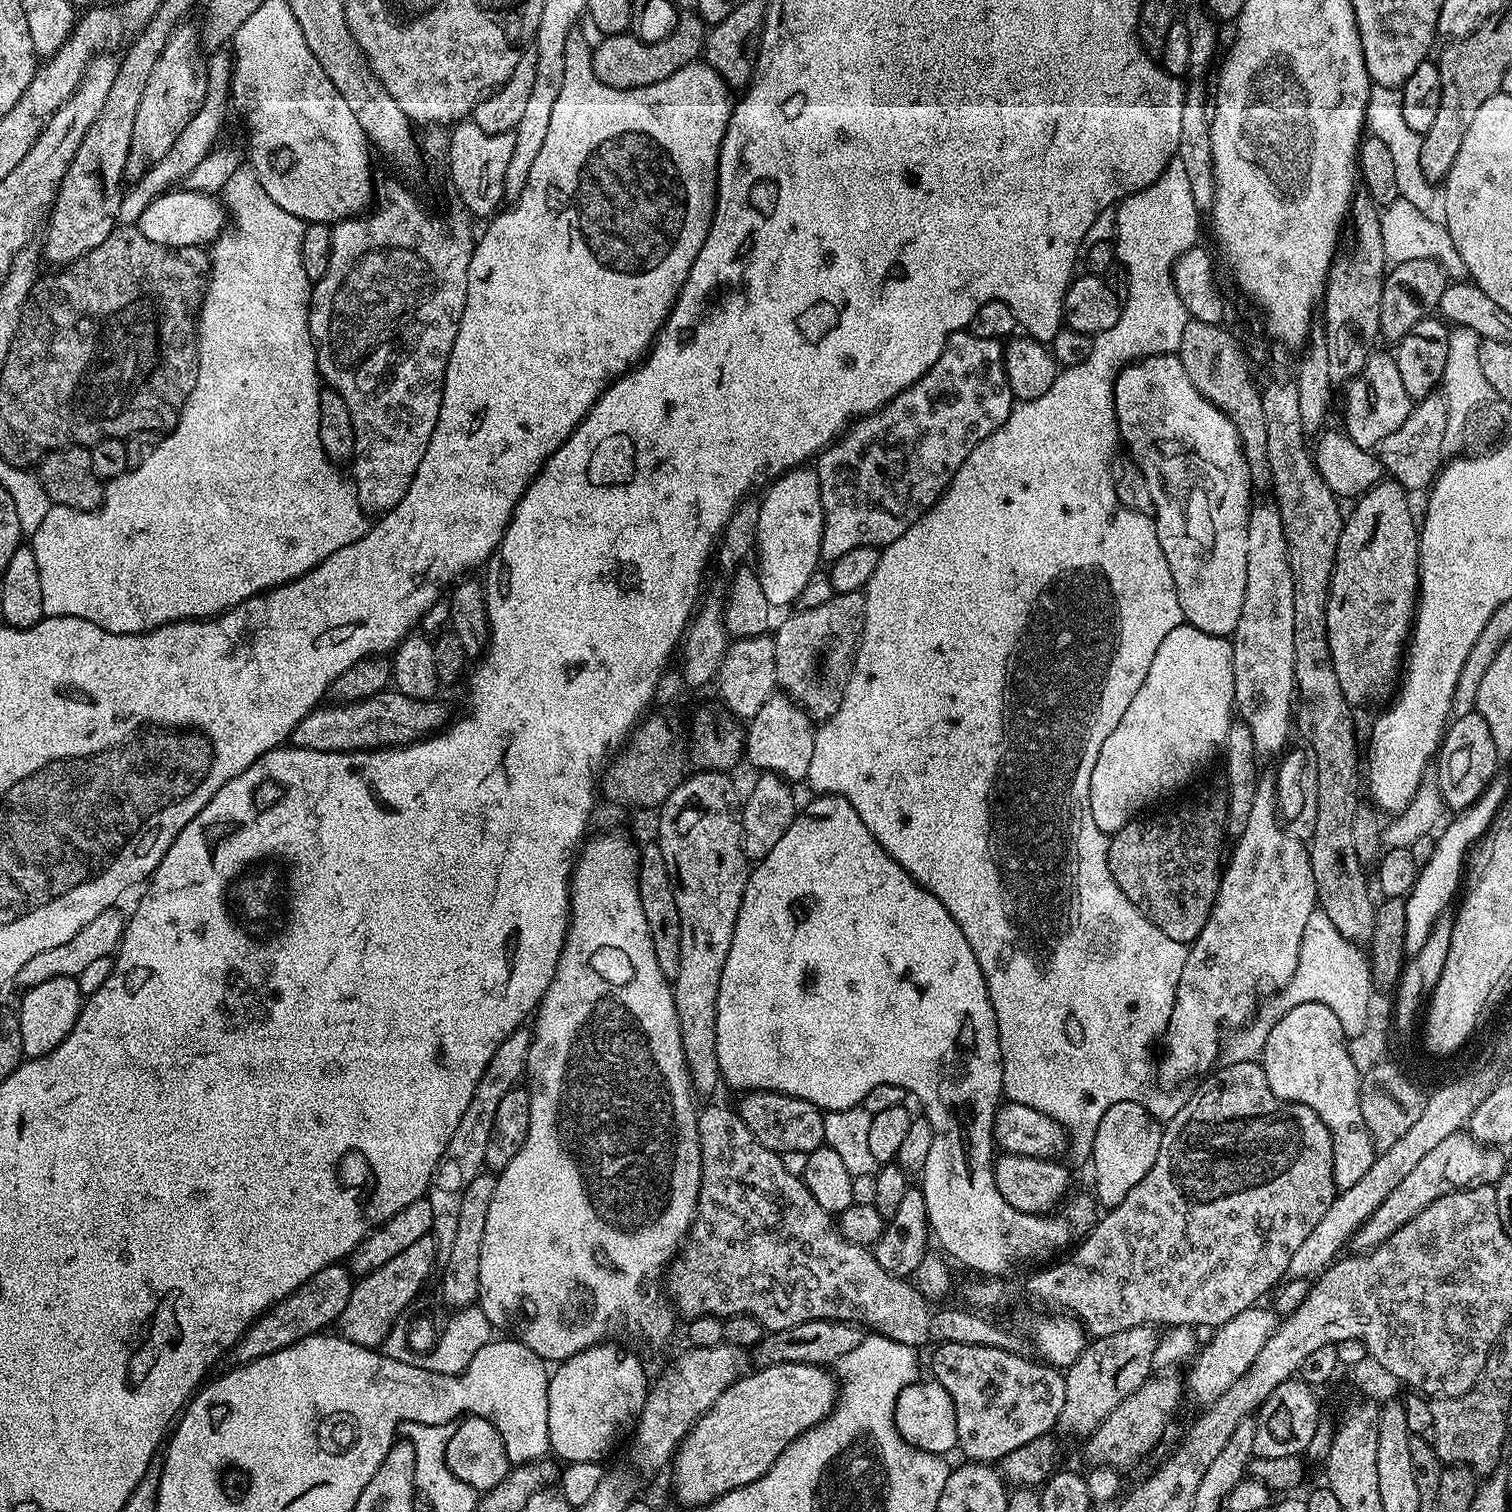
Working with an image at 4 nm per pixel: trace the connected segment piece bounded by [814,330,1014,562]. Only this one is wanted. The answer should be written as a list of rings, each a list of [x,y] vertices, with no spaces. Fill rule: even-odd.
[[[967,330],[950,334],[938,362],[934,362],[934,366],[922,374],[918,382],[902,390],[902,394],[895,396],[877,412],[859,417],[843,435],[815,457],[814,467],[824,511],[821,561],[842,558],[842,554],[858,550],[858,546],[883,549],[884,545],[906,534],[914,522],[918,522],[928,509],[940,501],[958,466],[966,462],[970,441],[977,444],[994,434],[994,430],[1001,428],[1010,414],[1014,397],[1004,369],[1004,349],[1001,341],[978,338]]]

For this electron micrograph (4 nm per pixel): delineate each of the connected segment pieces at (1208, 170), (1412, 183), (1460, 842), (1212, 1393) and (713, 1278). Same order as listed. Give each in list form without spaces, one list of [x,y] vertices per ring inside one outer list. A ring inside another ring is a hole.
[[[1203,11],[1196,12],[1186,20],[1188,33],[1190,34],[1190,66],[1187,70],[1189,77],[1196,80],[1188,80],[1184,94],[1184,106],[1182,108],[1182,138],[1178,138],[1178,150],[1176,156],[1182,162],[1182,170],[1186,170],[1186,179],[1190,182],[1190,194],[1194,194],[1194,206],[1197,210],[1211,209],[1216,197],[1216,179],[1214,178],[1214,142],[1212,141],[1212,122],[1210,119],[1210,88],[1203,84],[1200,79],[1208,72],[1212,59],[1216,56],[1216,28],[1217,21]]]
[[[1373,85],[1367,104],[1365,125],[1371,135],[1382,140],[1393,155],[1397,173],[1398,190],[1401,199],[1412,202],[1422,214],[1444,226],[1446,222],[1446,198],[1443,191],[1428,180],[1421,168],[1421,148],[1423,135],[1410,128],[1403,117],[1402,94],[1399,88]]]
[[[1497,774],[1496,777],[1488,784],[1487,790],[1482,793],[1470,807],[1467,808],[1464,812],[1459,813],[1455,817],[1456,820],[1452,825],[1449,826],[1442,834],[1439,833],[1437,837],[1436,846],[1434,850],[1433,857],[1430,858],[1430,862],[1421,865],[1419,872],[1417,873],[1415,886],[1418,887],[1418,892],[1416,894],[1450,894],[1455,897],[1458,892],[1458,886],[1462,884],[1462,873],[1466,868],[1466,860],[1464,864],[1464,855],[1468,852],[1468,847],[1472,843],[1479,841],[1481,837],[1489,831],[1490,825],[1496,813],[1500,811],[1500,807],[1504,804],[1504,801],[1509,799],[1510,792],[1508,792],[1508,780],[1504,777],[1504,774]]]
[[[1257,1306],[1242,1310],[1242,1314],[1234,1314],[1230,1322],[1221,1324],[1219,1328],[1211,1333],[1212,1341],[1208,1344],[1208,1352],[1204,1350],[1197,1351],[1194,1359],[1191,1361],[1192,1370],[1186,1376],[1186,1388],[1194,1399],[1200,1403],[1200,1406],[1207,1406],[1214,1403],[1219,1396],[1226,1394],[1256,1358],[1262,1346],[1272,1337],[1278,1325],[1278,1316],[1271,1307]]]
[[[708,1104],[705,1108],[703,1105],[699,1109],[696,1125],[698,1126],[698,1142],[700,1143],[700,1189],[696,1203],[696,1217],[692,1219],[692,1227],[689,1228],[688,1235],[684,1237],[678,1255],[666,1269],[666,1280],[668,1276],[667,1299],[679,1315],[680,1312],[684,1315],[685,1321],[693,1320],[699,1316],[718,1316],[721,1318],[753,1316],[758,1318],[758,1322],[762,1322],[765,1330],[777,1332],[778,1330],[790,1330],[790,1326],[798,1326],[802,1322],[810,1322],[811,1320],[851,1320],[853,1324],[859,1324],[868,1330],[875,1330],[894,1342],[909,1344],[915,1349],[919,1349],[920,1344],[930,1343],[929,1345],[931,1345],[933,1343],[933,1305],[907,1279],[882,1270],[882,1266],[878,1266],[876,1261],[875,1251],[869,1250],[865,1245],[855,1244],[842,1238],[833,1213],[822,1210],[822,1206],[818,1206],[818,1202],[814,1202],[814,1194],[810,1194],[810,1190],[804,1184],[803,1179],[797,1173],[795,1176],[780,1161],[783,1160],[781,1153],[771,1152],[766,1146],[762,1146],[762,1142],[758,1142],[758,1138],[754,1138],[754,1134],[750,1134],[750,1126],[746,1126],[746,1122],[742,1122],[739,1111],[732,1109],[731,1112],[724,1104]]]

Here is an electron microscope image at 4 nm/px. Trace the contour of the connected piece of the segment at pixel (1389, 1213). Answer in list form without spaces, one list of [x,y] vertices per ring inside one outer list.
[[[1466,1130],[1450,1134],[1434,1147],[1434,1150],[1419,1159],[1418,1166],[1414,1167],[1414,1170],[1394,1187],[1390,1196],[1353,1233],[1350,1241],[1351,1251],[1356,1254],[1371,1252],[1379,1244],[1386,1242],[1386,1238],[1390,1238],[1394,1230],[1406,1226],[1406,1222],[1410,1222],[1419,1212],[1426,1210],[1426,1206],[1430,1206],[1430,1202],[1434,1202],[1439,1196],[1445,1196],[1463,1188],[1477,1188],[1480,1184],[1495,1185],[1508,1168],[1501,1152],[1503,1151],[1498,1148],[1485,1148]]]

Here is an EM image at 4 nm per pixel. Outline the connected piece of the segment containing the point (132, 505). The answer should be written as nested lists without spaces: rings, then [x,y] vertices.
[[[241,166],[230,176],[230,180],[226,182],[222,191],[222,203],[230,213],[230,223],[210,248],[210,279],[204,293],[204,304],[200,308],[198,321],[200,345],[198,346],[198,378],[194,390],[190,390],[190,394],[186,398],[180,421],[177,422],[175,428],[171,429],[161,439],[160,445],[154,448],[141,464],[129,467],[127,472],[123,472],[116,479],[105,483],[104,500],[96,511],[74,512],[61,504],[53,504],[52,509],[46,514],[42,526],[38,526],[36,533],[31,536],[30,546],[34,550],[34,558],[38,560],[38,578],[42,578],[42,606],[47,615],[86,618],[86,622],[94,622],[94,626],[102,626],[102,630],[110,630],[110,634],[138,634],[139,632],[149,632],[155,628],[160,628],[163,624],[173,624],[179,620],[206,620],[213,616],[221,616],[223,612],[229,612],[231,608],[238,606],[244,600],[249,600],[251,596],[258,596],[261,592],[268,591],[269,588],[277,588],[280,584],[288,584],[292,580],[304,576],[310,569],[318,567],[323,560],[330,558],[330,554],[334,554],[334,550],[342,550],[342,546],[350,546],[354,542],[358,542],[358,538],[362,538],[369,530],[370,520],[361,509],[353,481],[347,475],[344,477],[336,469],[339,467],[329,460],[328,455],[322,450],[322,442],[318,438],[318,402],[320,401],[322,381],[316,367],[316,346],[312,342],[310,326],[308,325],[310,281],[306,270],[302,270],[302,250],[300,247],[302,246],[302,238],[306,227],[305,221],[294,218],[294,214],[286,214],[286,210],[282,210],[282,206],[278,206],[270,199],[270,194],[266,194],[266,190],[262,190],[262,182],[258,182],[256,172],[251,166]]]

